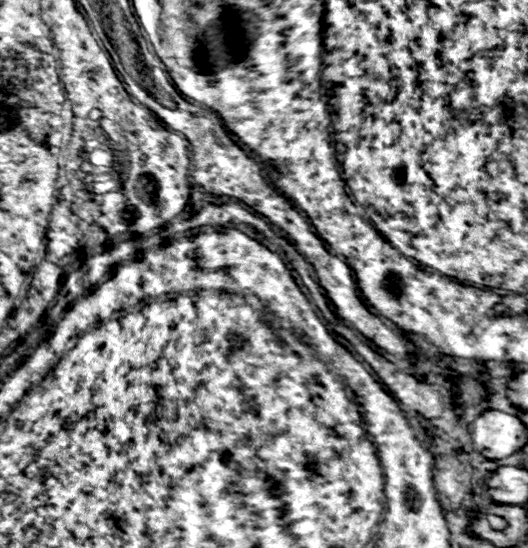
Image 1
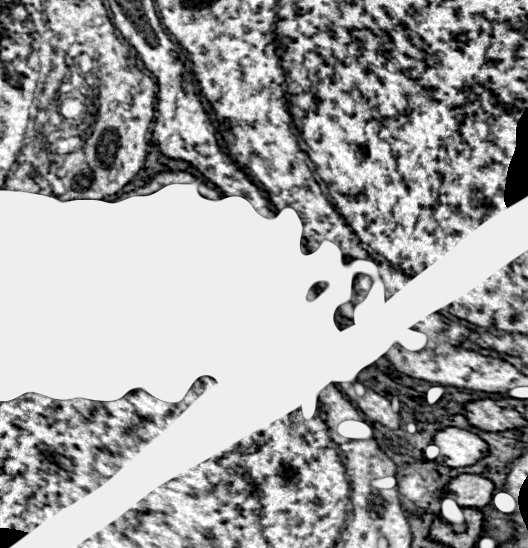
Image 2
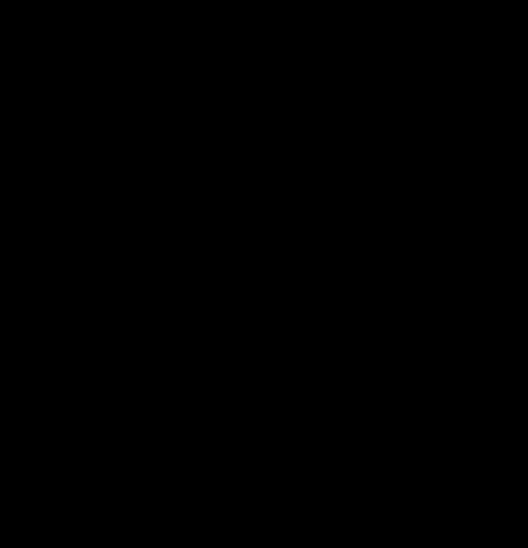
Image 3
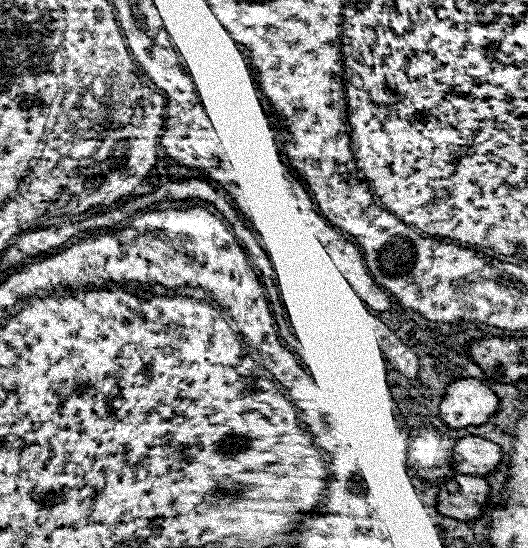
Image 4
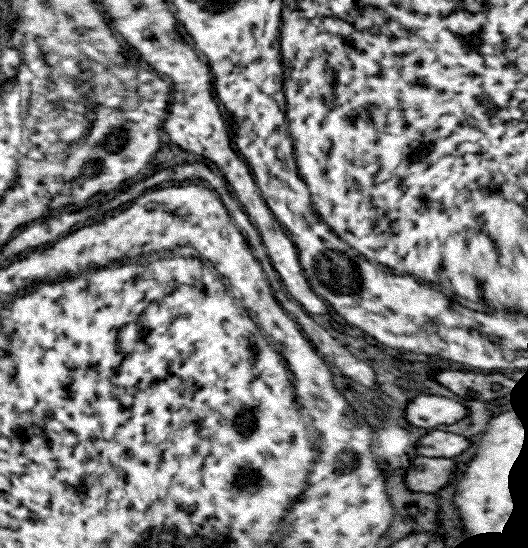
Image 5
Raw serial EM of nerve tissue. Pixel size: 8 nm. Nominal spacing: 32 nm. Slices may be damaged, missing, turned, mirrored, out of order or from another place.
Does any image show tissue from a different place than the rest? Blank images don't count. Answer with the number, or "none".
none

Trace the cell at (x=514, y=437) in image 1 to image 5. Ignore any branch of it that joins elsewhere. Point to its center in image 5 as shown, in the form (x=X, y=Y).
(x=431, y=411)

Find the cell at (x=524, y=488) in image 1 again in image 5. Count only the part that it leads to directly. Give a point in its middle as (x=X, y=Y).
(x=442, y=444)

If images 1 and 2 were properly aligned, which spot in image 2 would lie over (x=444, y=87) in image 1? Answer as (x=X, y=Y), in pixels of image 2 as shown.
(x=411, y=61)

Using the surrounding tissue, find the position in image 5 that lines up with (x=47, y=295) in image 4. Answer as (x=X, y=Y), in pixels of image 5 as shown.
(x=41, y=281)

